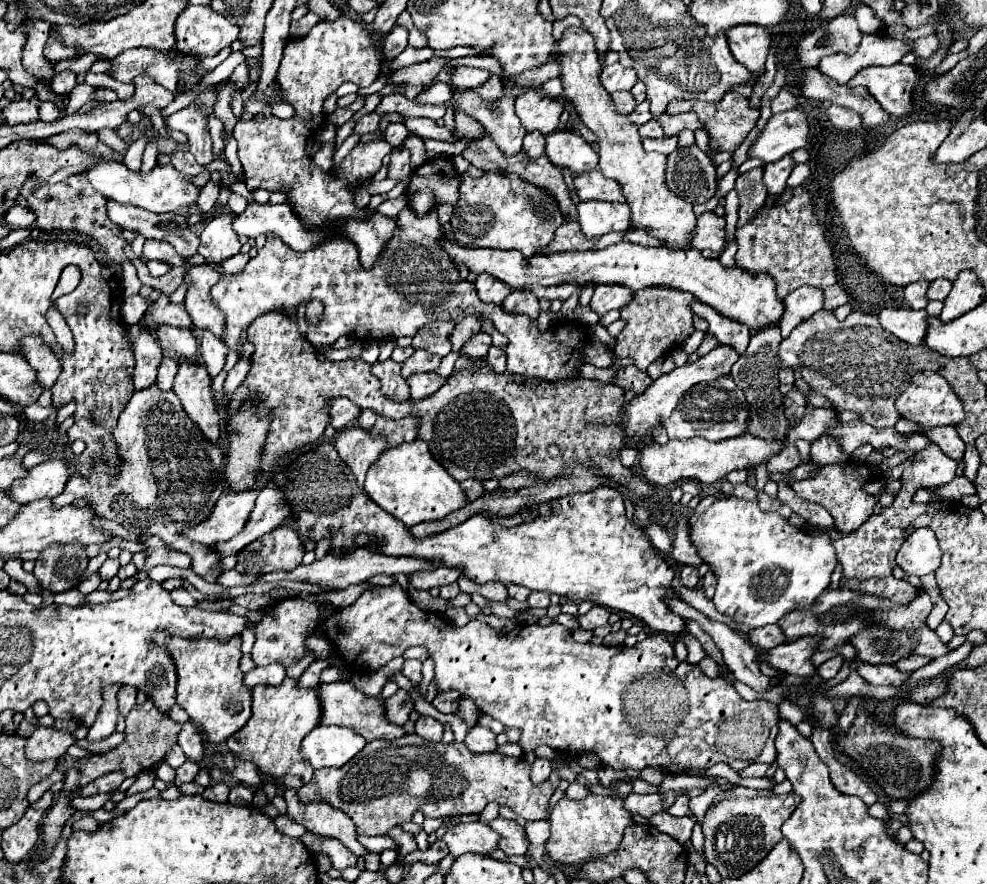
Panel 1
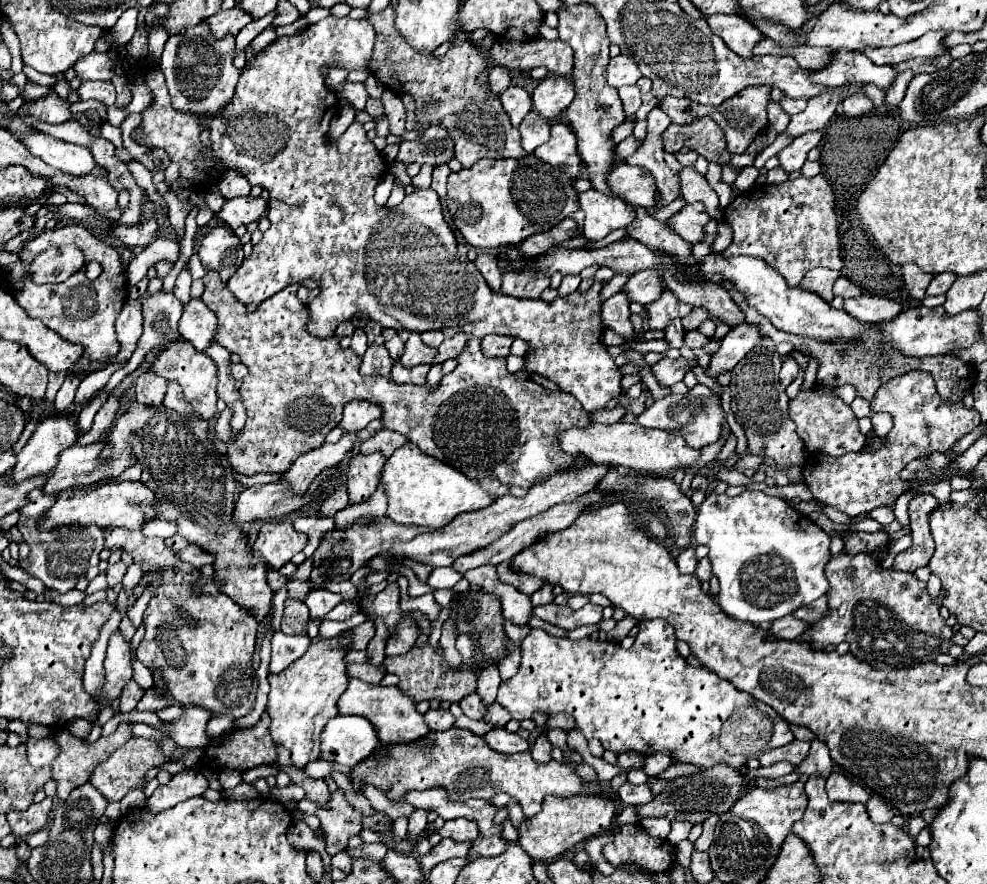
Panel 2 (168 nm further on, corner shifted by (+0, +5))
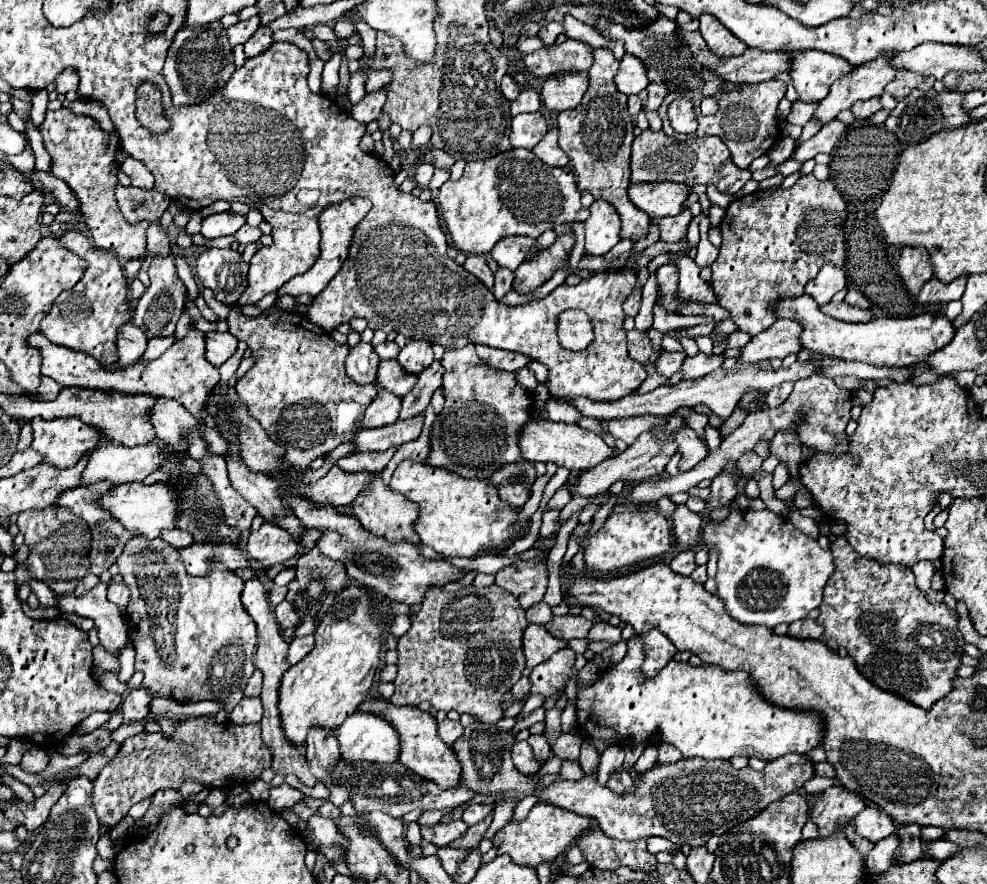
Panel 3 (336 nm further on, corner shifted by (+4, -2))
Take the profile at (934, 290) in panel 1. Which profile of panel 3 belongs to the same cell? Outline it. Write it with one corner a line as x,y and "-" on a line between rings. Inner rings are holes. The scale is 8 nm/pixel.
959,277
951,283
941,283
939,279
931,279
923,285
919,295
917,296
917,302
923,305
937,305
937,303
949,303
949,301
955,301
955,299
961,299
963,291
965,291
965,279
967,277

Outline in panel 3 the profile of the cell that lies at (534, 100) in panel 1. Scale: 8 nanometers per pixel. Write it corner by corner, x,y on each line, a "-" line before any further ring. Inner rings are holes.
563,73
559,77
549,77
541,89
541,101
551,111
575,109
587,91
585,73

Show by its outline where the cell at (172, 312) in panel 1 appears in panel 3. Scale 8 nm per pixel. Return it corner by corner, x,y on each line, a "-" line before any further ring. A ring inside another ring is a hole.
207,333
207,361
215,367
221,367
237,349
237,339
231,333

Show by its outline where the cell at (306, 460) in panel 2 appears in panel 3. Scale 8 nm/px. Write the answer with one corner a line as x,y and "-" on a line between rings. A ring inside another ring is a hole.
423,413
411,419
397,419
395,423
377,427
377,429
361,429
355,433
351,445
353,451
387,451
391,445
403,445
421,435

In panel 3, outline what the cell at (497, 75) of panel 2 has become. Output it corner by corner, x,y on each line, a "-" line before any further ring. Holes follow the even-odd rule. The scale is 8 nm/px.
505,75
505,77
501,79
501,91
503,91
503,95
505,95
507,101
513,101
513,99
521,93
521,87
513,81
513,77

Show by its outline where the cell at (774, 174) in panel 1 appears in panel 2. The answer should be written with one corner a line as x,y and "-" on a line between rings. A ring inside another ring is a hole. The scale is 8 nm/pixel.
815,130
815,132
807,132
805,136
799,136
795,138
787,148
783,148
777,156
781,160
781,166
787,170
787,172
795,172
799,170
805,160
807,160
807,152
811,148
815,148
819,142
823,140
823,132
821,130

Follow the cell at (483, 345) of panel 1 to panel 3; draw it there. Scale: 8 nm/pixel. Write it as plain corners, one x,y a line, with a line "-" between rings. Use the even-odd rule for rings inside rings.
477,345
477,355
479,359
483,359
483,363
489,363
489,367
503,369
503,371
515,371
519,367
525,367
529,361
527,355
515,355
513,351
499,351
483,345

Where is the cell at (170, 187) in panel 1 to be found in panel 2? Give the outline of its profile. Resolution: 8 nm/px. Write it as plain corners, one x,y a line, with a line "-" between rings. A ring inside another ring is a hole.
35,132
21,138
21,144
37,158
41,158
45,164
59,168
73,176
85,176
93,168
97,168
97,162
91,156
89,148
67,144
63,140
57,140
49,134

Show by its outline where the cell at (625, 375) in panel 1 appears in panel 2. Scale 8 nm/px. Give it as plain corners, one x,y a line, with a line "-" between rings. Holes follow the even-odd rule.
679,356
677,360
671,358
663,358
661,362
657,362
651,370
655,374
655,378
665,384
665,386
673,386
677,382
681,382
685,378
685,374
689,370
693,370
697,366
697,360
687,360
683,356

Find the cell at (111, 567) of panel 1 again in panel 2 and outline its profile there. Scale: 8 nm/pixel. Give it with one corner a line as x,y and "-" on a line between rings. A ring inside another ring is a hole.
117,562
115,566
109,566
109,568
107,568
107,582
109,582
109,588
115,588
115,586
123,580
125,572
127,572
127,566
125,566
123,562

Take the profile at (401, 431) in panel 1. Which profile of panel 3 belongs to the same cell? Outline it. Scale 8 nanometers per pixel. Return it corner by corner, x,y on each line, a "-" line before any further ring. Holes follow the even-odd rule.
389,447
387,451
359,451
359,453
351,453
343,459
339,459
337,465
347,473
357,473
357,471
381,473
395,451
397,451
397,447

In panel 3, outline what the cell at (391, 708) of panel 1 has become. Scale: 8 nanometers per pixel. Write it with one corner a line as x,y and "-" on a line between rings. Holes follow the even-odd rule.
469,585
457,593
443,591
441,587
429,587
421,603
421,611
411,615
411,629
399,639
399,671
393,681
395,693
389,701
393,705
419,705
421,701
431,701
437,711
457,709
459,713
477,715
485,723
497,723
503,717
503,709
499,707
503,693
517,683
525,669
521,649
521,635
525,627
525,609
519,607
519,601
511,593
497,585
483,589

